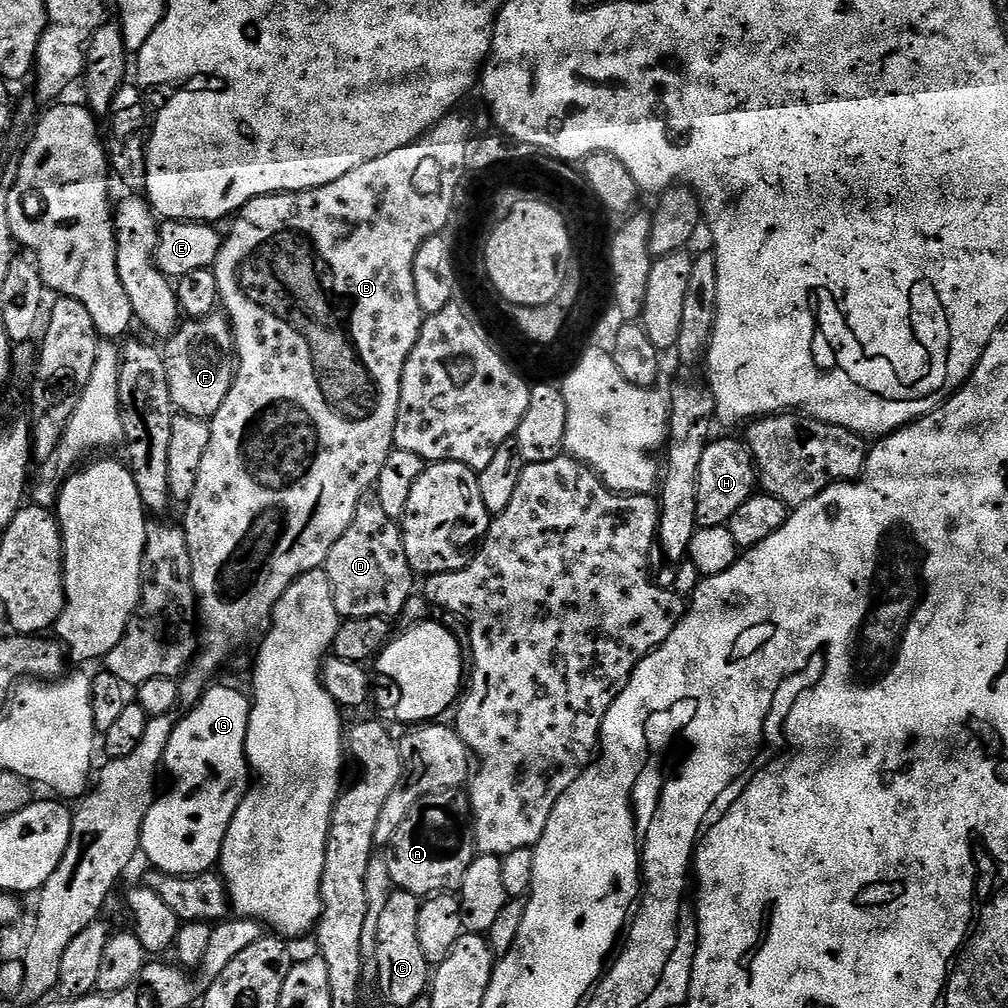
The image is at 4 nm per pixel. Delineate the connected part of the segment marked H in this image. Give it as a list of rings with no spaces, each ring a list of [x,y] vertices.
[[[713,439],[702,454],[702,463],[698,466],[698,510],[696,522],[699,527],[709,528],[719,524],[727,525],[728,519],[757,491],[758,473],[752,452],[743,439]]]

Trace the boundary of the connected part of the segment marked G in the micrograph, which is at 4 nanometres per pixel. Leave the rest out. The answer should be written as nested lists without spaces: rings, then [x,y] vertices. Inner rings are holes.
[[[220,684],[209,687],[199,702],[177,719],[163,762],[172,775],[172,789],[153,803],[140,831],[140,852],[155,871],[198,876],[217,867],[230,822],[250,787],[244,747],[251,713],[245,693]]]

